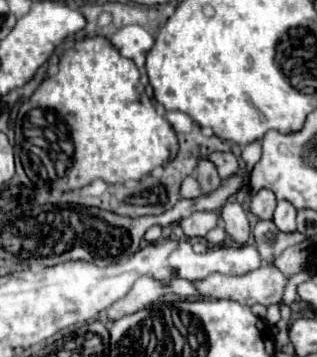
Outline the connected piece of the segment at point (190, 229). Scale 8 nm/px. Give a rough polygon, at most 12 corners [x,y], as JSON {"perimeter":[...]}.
{"perimeter":[[198,211],[180,221],[186,237],[202,239],[218,225],[218,211]]}

